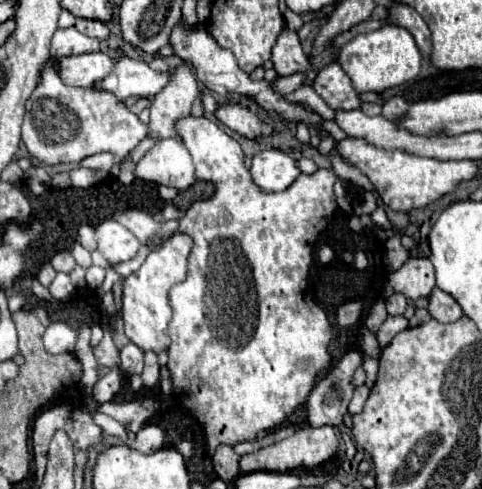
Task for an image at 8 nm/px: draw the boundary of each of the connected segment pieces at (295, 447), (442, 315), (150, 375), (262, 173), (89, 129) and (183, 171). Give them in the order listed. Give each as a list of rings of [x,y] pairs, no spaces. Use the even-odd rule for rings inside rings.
[[[331,425],[307,427],[307,429],[301,429],[301,431],[295,431],[291,437],[287,437],[283,441],[277,441],[269,447],[263,447],[255,453],[241,455],[239,467],[241,467],[243,473],[253,473],[253,471],[279,471],[279,473],[285,473],[285,471],[293,471],[293,469],[299,469],[299,467],[317,467],[323,461],[331,459],[335,455],[337,447],[339,447],[339,439],[337,439],[335,427],[331,427]]]
[[[433,287],[433,291],[429,293],[429,307],[427,309],[429,309],[431,317],[441,323],[453,323],[463,315],[459,303],[449,293],[441,291],[439,287]]]
[[[147,351],[145,353],[145,369],[141,373],[143,385],[147,389],[157,389],[159,383],[159,363],[157,363],[157,353],[155,351]]]
[[[279,149],[259,151],[253,157],[249,171],[251,171],[255,185],[263,191],[283,191],[301,173],[295,163],[295,157],[291,157],[289,153],[283,153]]]
[[[57,59],[45,61],[41,79],[25,103],[21,139],[27,151],[47,165],[77,163],[89,155],[109,151],[115,161],[135,149],[147,137],[147,125],[139,121],[113,93],[95,87],[69,87],[57,75]]]
[[[161,139],[137,163],[135,177],[183,191],[195,183],[195,167],[187,147],[179,139]]]

